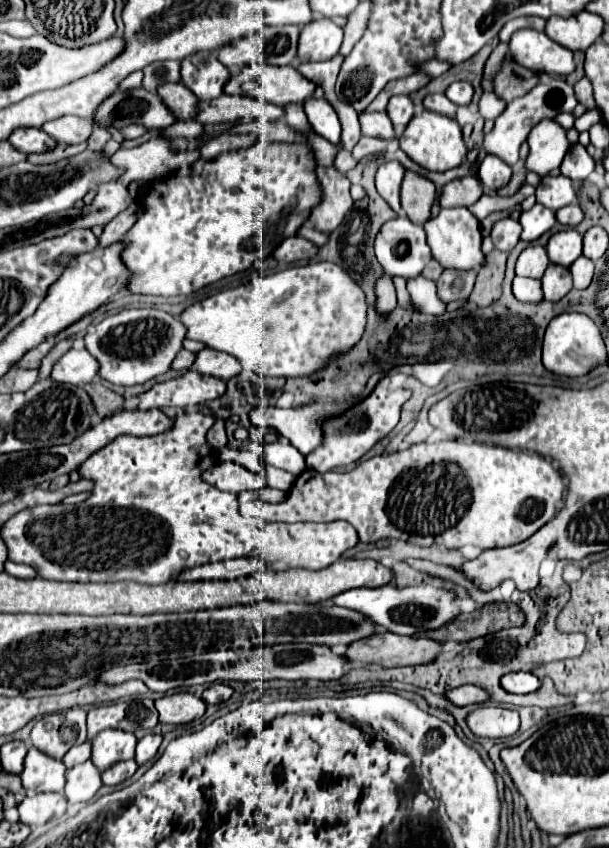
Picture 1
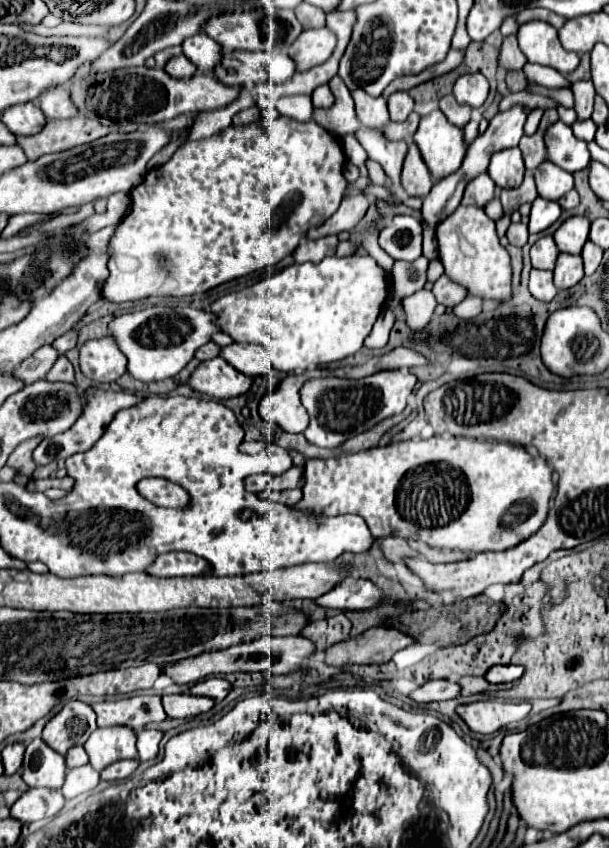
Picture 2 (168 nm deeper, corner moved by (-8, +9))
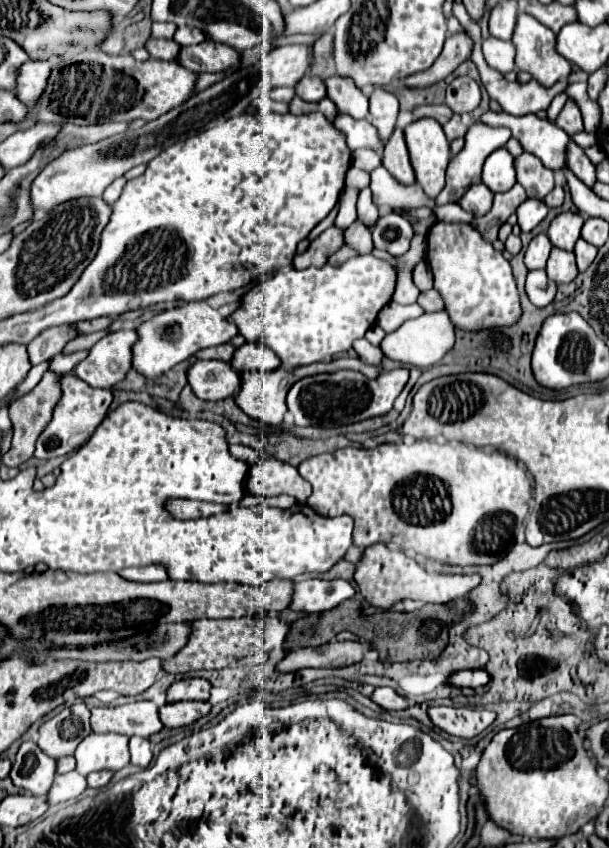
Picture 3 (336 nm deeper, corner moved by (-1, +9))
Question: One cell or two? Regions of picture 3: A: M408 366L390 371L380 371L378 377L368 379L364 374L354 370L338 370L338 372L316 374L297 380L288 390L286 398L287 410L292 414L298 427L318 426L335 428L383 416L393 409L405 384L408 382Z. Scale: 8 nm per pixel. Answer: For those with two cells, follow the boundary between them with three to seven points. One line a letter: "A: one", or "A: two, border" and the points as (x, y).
A: one

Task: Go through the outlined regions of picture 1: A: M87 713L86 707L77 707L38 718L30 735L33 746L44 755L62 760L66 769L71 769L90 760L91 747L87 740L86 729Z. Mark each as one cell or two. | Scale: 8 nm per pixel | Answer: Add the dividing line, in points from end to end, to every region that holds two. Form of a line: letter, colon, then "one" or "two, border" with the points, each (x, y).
A: two, border (86, 740), (80, 744), (75, 744), (62, 759)

